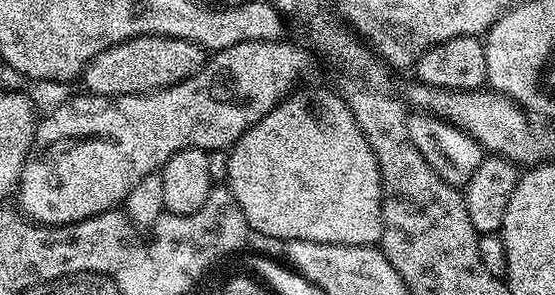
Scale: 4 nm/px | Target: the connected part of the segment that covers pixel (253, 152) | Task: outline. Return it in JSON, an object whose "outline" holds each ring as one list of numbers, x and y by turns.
{"outline":[[333,88,301,89,291,92,230,146,225,184,240,203,253,232,277,237,283,243,312,240,373,246,382,240,382,180,376,155,372,155,372,147,368,147,368,139,364,139,364,131,360,131,341,92]]}

